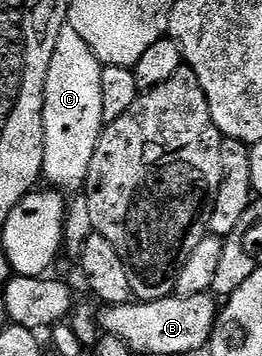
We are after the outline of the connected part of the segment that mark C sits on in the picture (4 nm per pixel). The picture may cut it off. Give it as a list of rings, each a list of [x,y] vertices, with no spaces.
[[[69,24],[56,39],[48,79],[44,83],[44,167],[42,176],[58,191],[81,190],[86,183],[88,166],[104,128],[104,106],[100,75],[103,64],[88,43]]]

